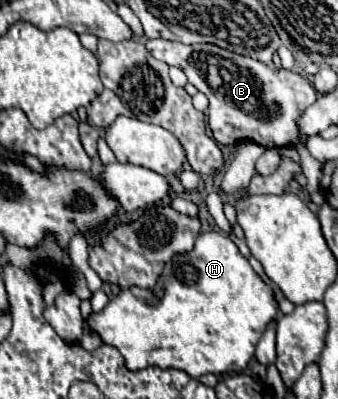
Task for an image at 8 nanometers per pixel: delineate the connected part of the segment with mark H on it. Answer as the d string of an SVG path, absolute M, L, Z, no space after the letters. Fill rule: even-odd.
M201 233L195 247L187 253L175 255L161 273L153 289L129 287L121 289L99 313L87 317L87 327L101 337L105 345L115 347L123 359L125 367L139 371L145 367L173 367L199 377L205 373L223 375L243 371L251 357L255 355L257 341L261 339L269 319L277 317L277 303L273 299L273 289L267 285L249 265L249 261L239 253L237 245L223 233Z

